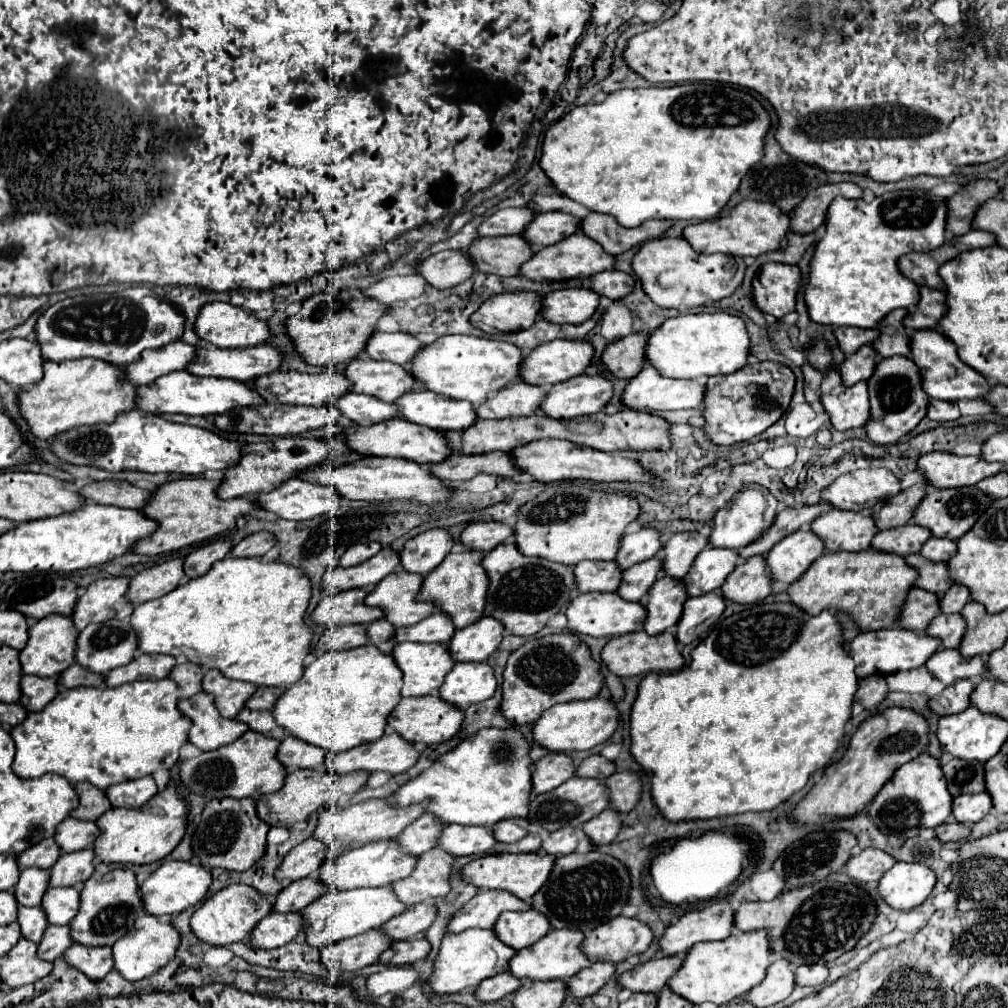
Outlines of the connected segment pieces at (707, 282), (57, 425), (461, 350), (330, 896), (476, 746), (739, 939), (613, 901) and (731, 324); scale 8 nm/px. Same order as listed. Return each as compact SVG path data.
M654 238L640 246L632 258L632 270L642 290L660 308L696 308L706 302L722 300L740 286L744 276L742 258L734 256L702 256L690 248L684 238Z
M68 360L44 362L44 376L30 388L18 390L18 408L30 432L40 440L50 440L58 432L82 424L110 422L118 412L134 408L136 388L120 382L120 368L102 360Z
M454 334L442 336L420 348L410 362L408 372L414 376L414 380L420 382L424 390L442 394L452 400L468 400L478 406L516 378L522 358L524 354L508 342Z
M378 886L378 888L356 888L346 892L326 892L322 898L318 898L314 904L310 904L306 910L302 910L306 918L306 942L314 944L316 948L334 944L344 938L352 938L358 934L364 934L372 928L384 926L394 916L402 914L406 910L406 904L398 900L392 886Z
M482 728L404 784L394 794L392 804L408 806L432 798L434 802L428 806L428 812L434 812L444 824L494 826L506 818L526 818L534 774L530 750L532 742L518 728Z
M764 930L744 932L742 936L730 936L720 942L698 942L684 958L682 968L668 980L668 986L690 1000L692 1004L714 1002L718 1006L746 996L754 986L766 978L770 966L770 940Z
M598 850L586 854L572 852L556 860L548 882L542 890L538 890L538 894L534 894L532 908L546 914L552 928L578 928L584 934L590 934L596 926L622 914L622 908L628 904L630 890L630 872L626 864L614 856Z
M682 314L662 322L652 334L648 334L644 360L652 364L660 376L696 380L704 376L730 374L746 366L748 358L748 334L744 322L736 316L714 314Z

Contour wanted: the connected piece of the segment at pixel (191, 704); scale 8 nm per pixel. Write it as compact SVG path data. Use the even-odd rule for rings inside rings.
M208 692L180 700L178 708L194 722L196 728L190 730L188 740L192 740L192 744L200 750L214 750L222 744L230 744L248 730L248 724L236 718L220 716L214 696Z

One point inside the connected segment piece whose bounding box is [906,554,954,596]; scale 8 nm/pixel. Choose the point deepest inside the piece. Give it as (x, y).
(934, 576)

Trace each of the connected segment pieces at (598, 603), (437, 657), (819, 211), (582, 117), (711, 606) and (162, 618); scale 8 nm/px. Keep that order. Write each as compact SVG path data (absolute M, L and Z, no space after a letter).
M586 592L574 598L566 610L568 628L578 634L588 634L594 638L600 636L622 636L634 630L642 630L646 620L646 608L640 602L628 602L618 592Z
M402 642L394 648L392 658L404 672L402 696L436 692L454 666L448 646L438 642Z
M850 182L840 184L826 184L816 188L814 192L806 194L806 198L788 214L790 216L790 230L796 234L812 234L816 228L824 224L826 210L836 196L846 198L860 198L862 188Z
M698 82L698 90L694 84L682 84L682 86L670 86L670 88L636 88L636 90L618 90L606 96L604 102L600 104L586 104L586 106L576 106L568 114L564 114L558 122L554 122L542 142L542 158L540 158L540 168L544 174L552 180L554 188L560 194L566 194L568 198L580 202L592 212L602 212L610 214L616 218L620 226L632 228L638 226L650 218L660 218L660 220L710 220L714 218L720 208L728 202L728 198L736 192L742 176L750 170L752 164L756 164L762 158L762 146L764 146L764 136L770 128L770 118L762 104L754 100L750 94L726 86L726 84L716 84L716 82Z
M708 592L696 598L686 600L686 608L682 612L682 620L678 622L676 638L680 644L694 642L700 634L708 630L724 612L726 600L720 592Z
M226 556L212 564L210 572L192 578L170 594L142 602L134 608L130 622L138 632L138 648L146 654L184 656L204 668L218 668L232 680L244 680L256 686L296 684L304 672L304 658L310 654L314 630L306 624L312 584L302 568L280 560L264 562L262 558Z

